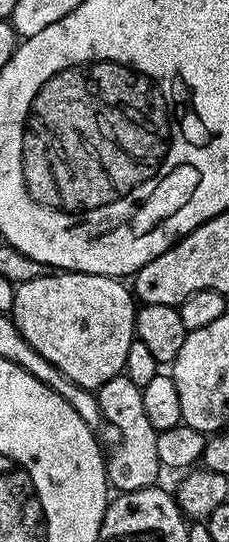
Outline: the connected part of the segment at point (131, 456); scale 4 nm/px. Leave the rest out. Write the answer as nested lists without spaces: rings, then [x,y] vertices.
[[[125,374],[111,377],[103,386],[95,392],[99,401],[101,418],[117,434],[117,444],[108,448],[105,461],[105,478],[114,492],[124,493],[138,491],[154,486],[157,479],[163,474],[161,458],[159,457],[159,445],[157,437],[159,432],[147,421],[147,413],[143,410],[143,397],[141,388],[136,387]]]

